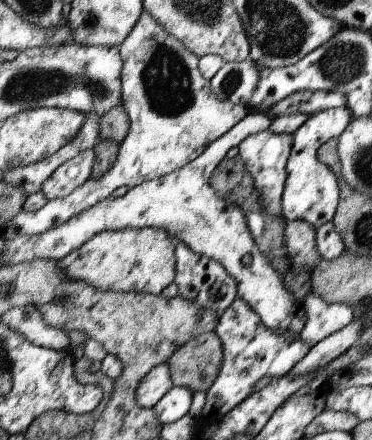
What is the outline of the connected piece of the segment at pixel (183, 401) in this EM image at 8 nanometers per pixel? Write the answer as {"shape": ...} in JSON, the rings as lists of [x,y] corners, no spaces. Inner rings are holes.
{"shape":[[[174,385],[163,398],[151,409],[153,416],[161,424],[170,424],[179,421],[189,413],[192,404],[192,391],[189,388]]]}

